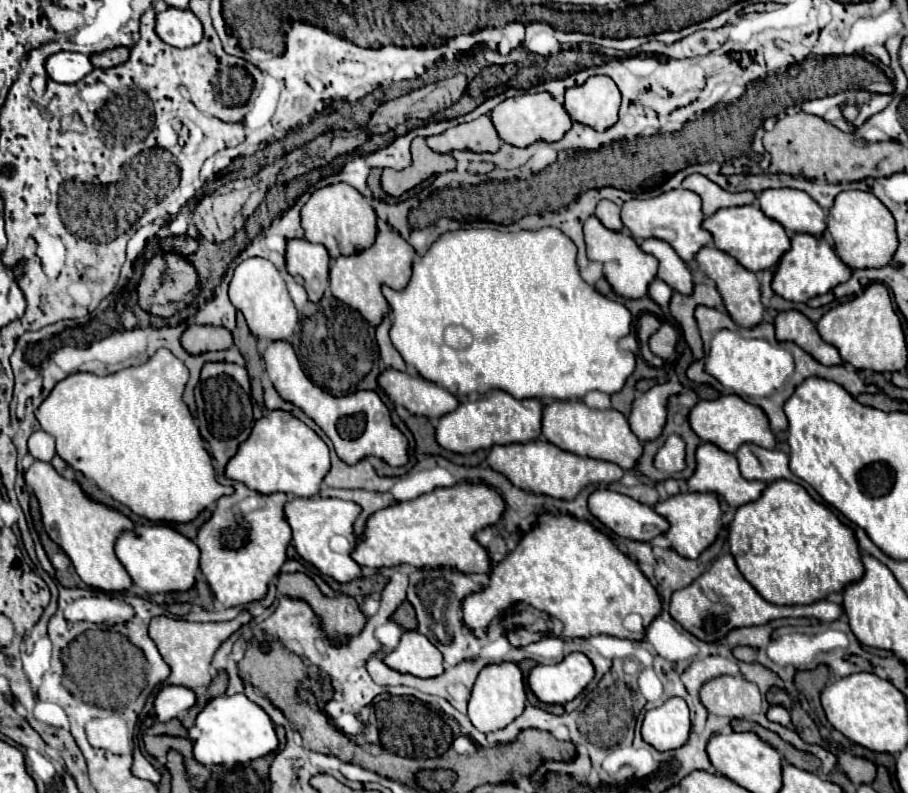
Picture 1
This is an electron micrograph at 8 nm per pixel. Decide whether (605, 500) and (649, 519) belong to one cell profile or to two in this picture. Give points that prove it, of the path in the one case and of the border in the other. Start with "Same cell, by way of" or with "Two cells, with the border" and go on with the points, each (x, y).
Same cell, by way of (627, 512)

